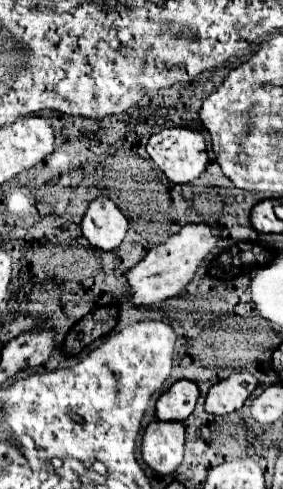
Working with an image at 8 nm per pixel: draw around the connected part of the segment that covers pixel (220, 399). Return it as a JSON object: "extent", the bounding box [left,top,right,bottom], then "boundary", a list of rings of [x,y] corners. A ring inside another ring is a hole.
{"extent":[206,373,258,415],"boundary":[[[232,373],[230,377],[210,387],[206,395],[206,411],[214,415],[238,411],[256,385],[258,379],[252,373]]]}

